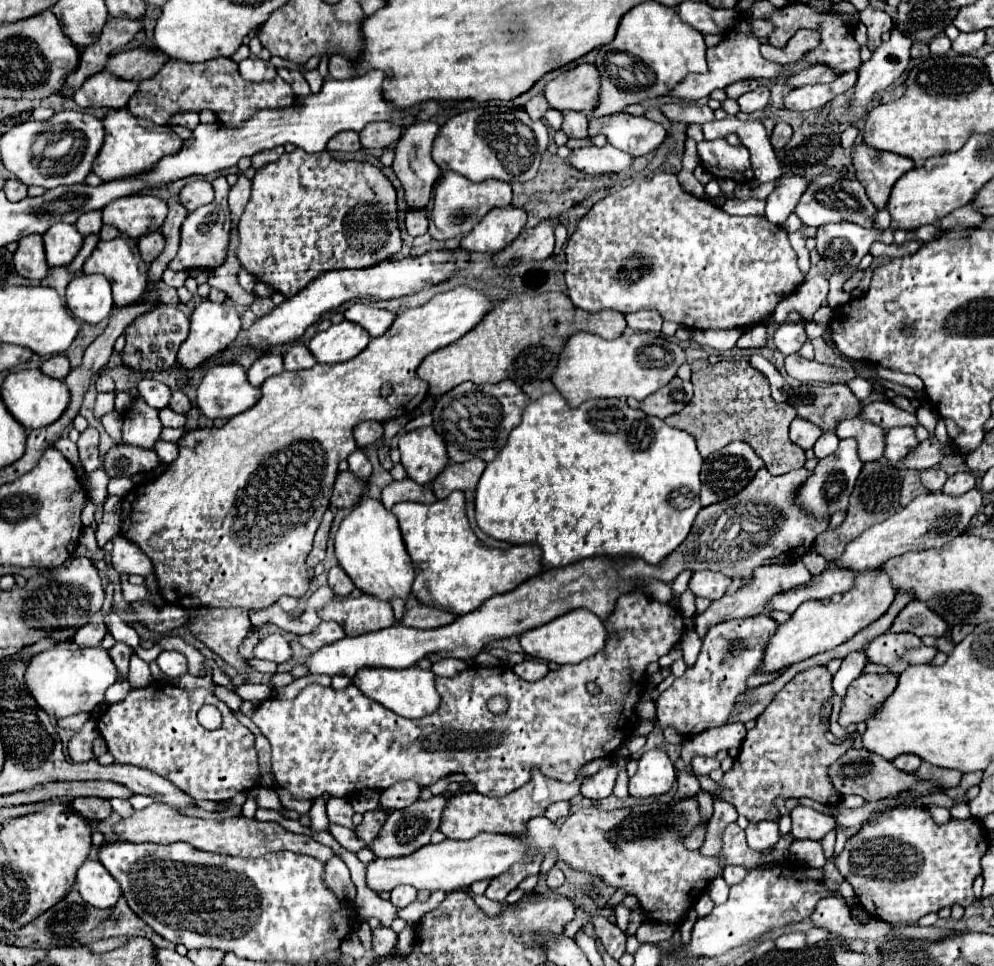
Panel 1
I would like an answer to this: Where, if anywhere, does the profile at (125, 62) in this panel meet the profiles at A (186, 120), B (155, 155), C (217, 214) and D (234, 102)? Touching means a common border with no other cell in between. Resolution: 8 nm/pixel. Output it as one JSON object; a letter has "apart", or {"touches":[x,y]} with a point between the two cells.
{"A":"apart","B":"apart","C":"apart","D":{"touches":[155,74]}}

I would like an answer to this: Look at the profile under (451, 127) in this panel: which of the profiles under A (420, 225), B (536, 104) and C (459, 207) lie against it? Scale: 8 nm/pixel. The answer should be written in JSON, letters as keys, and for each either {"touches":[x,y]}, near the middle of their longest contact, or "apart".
{"A":"apart","B":{"touches":[529,115]},"C":{"touches":[476,181]}}

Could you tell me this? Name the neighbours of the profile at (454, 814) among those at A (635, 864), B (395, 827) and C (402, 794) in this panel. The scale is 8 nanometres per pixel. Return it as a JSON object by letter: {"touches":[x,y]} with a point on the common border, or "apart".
{"A":{"touches":[497,832]},"B":{"touches":[442,812]},"C":"apart"}

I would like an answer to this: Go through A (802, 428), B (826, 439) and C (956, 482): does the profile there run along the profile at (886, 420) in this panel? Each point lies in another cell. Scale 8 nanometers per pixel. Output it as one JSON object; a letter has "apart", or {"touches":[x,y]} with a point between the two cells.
{"A":"apart","B":"apart","C":"apart"}

